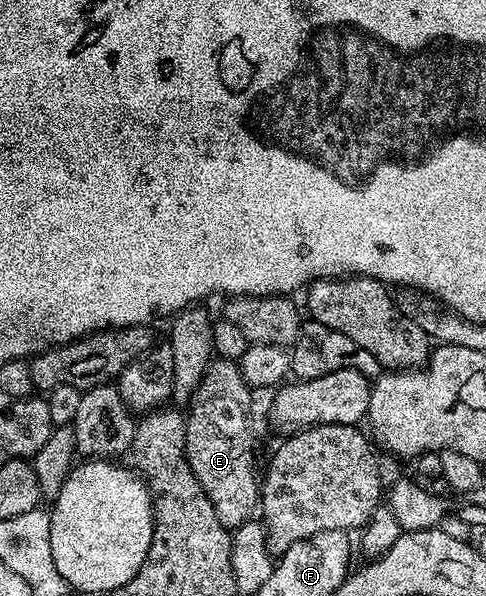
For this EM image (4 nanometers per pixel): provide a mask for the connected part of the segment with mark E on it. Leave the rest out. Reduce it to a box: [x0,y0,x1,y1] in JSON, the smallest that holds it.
[185,358,259,530]

